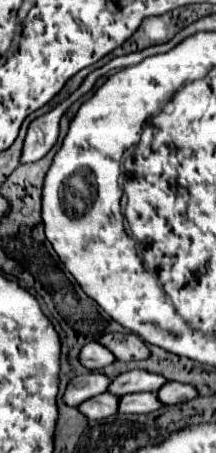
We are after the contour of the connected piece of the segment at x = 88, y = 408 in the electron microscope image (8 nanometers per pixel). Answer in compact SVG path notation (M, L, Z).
M100 394L90 398L88 402L82 402L78 408L90 420L100 420L100 418L118 414L118 402L120 402L120 396L116 394Z

